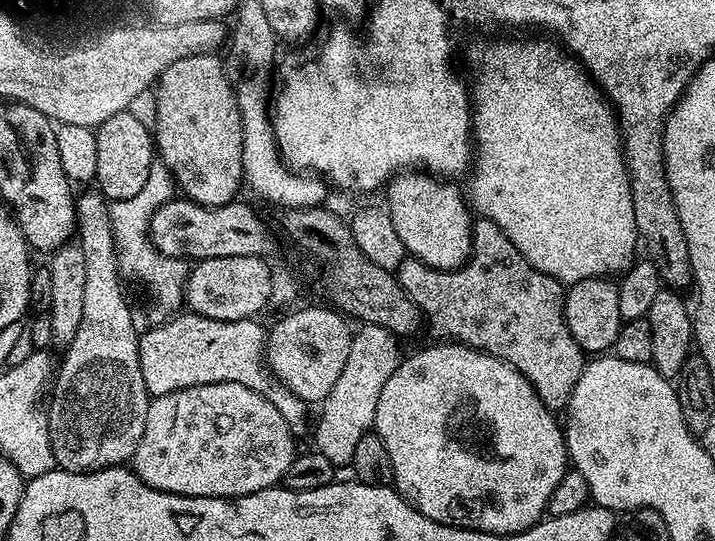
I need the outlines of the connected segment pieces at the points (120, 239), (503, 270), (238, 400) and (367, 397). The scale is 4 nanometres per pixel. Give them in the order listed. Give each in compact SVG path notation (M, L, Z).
M156 158L150 166L150 178L146 178L142 190L138 190L134 198L114 200L108 206L112 237L116 243L116 261L120 263L121 277L133 276L138 283L144 284L153 306L160 312L168 312L164 314L176 314L185 307L184 287L188 281L190 264L189 261L170 258L158 251L153 246L148 231L152 215L167 200L173 199L177 192L176 179L172 177L171 170L164 165L163 160Z
M483 218L477 219L472 225L472 254L460 268L438 270L437 268L426 266L420 260L407 258L403 260L394 275L402 286L404 293L419 306L420 315L426 321L426 328L429 328L436 335L435 339L437 341L465 344L468 348L478 348L480 351L506 362L514 370L518 370L522 374L522 378L526 378L526 382L530 382L530 386L534 386L538 398L547 408L550 410L557 410L556 408L560 408L560 410L567 409L568 400L572 396L574 386L584 372L586 353L584 349L578 346L578 342L574 342L574 334L570 334L570 326L566 326L566 314L564 313L565 285L554 278L550 278L550 274L542 274L542 270L530 266L530 262L526 262L526 258L518 250L518 246L514 246L514 242L510 242L510 238L506 238L506 234L502 234L502 226Z
M214 382L206 386L190 386L189 388L179 388L177 392L171 392L165 396L157 396L149 403L146 414L146 430L142 434L142 442L138 442L138 450L132 455L130 467L138 478L142 478L142 482L146 482L146 486L150 486L154 490L162 490L179 496L235 500L238 496L249 496L258 490L275 488L283 481L298 455L295 439L297 440L297 437L286 422L286 418L282 418L282 414L278 414L274 402L270 402L263 391L247 388L238 382Z
M363 324L353 333L349 357L346 358L338 381L326 399L321 401L320 416L314 434L315 451L324 454L337 468L351 465L361 438L375 425L382 387L397 369L400 361L398 344L397 337L382 326Z

